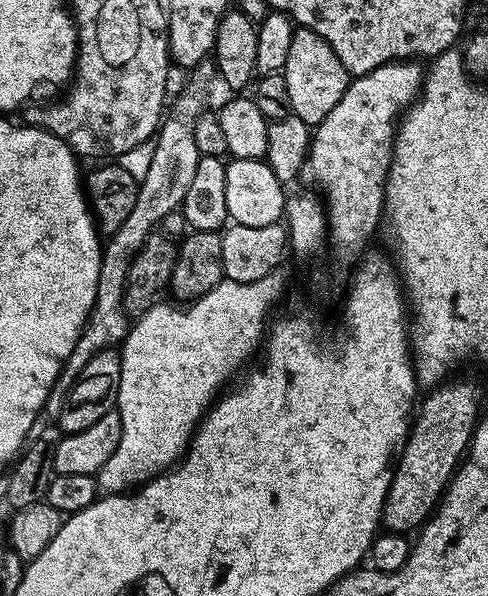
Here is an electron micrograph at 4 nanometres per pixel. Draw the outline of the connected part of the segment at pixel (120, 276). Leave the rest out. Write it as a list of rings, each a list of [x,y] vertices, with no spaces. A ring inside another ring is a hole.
[[[187,84],[180,90],[179,97],[173,100],[170,101],[169,111],[154,137],[149,174],[145,174],[145,178],[139,181],[137,202],[133,202],[133,210],[129,218],[121,222],[121,230],[110,233],[103,244],[101,278],[97,280],[97,298],[93,298],[93,310],[77,338],[77,346],[73,346],[73,354],[69,354],[69,358],[63,363],[63,369],[59,372],[57,382],[42,412],[33,422],[32,437],[43,438],[47,432],[47,424],[54,425],[58,421],[61,414],[61,402],[65,402],[65,392],[79,381],[85,366],[89,366],[89,361],[93,359],[93,356],[101,354],[101,350],[106,348],[122,345],[132,325],[123,301],[129,278],[129,266],[135,255],[143,249],[143,244],[158,229],[155,227],[170,212],[178,213],[183,207],[185,193],[189,191],[189,185],[194,172],[197,171],[197,162],[200,158],[195,141],[195,124],[208,107],[207,92],[199,84]]]

